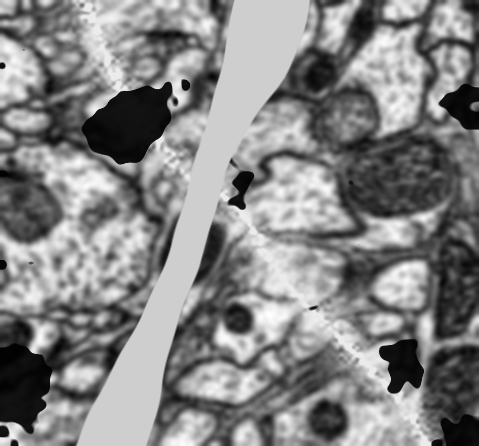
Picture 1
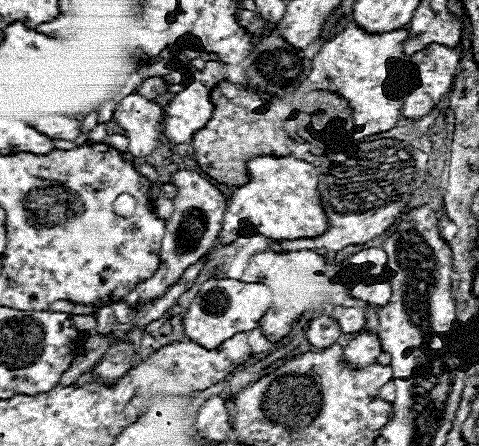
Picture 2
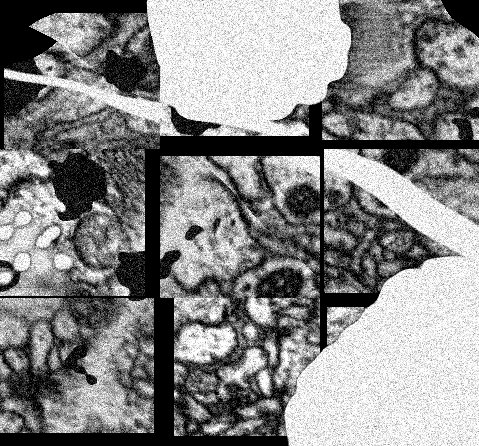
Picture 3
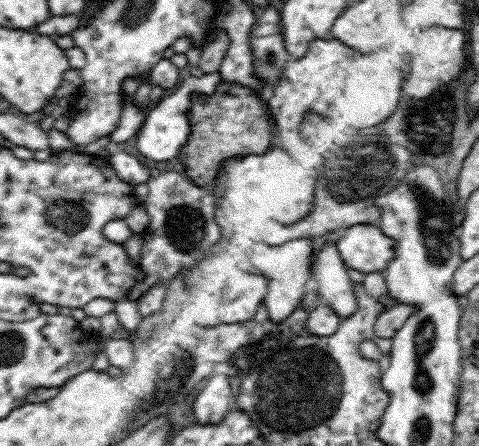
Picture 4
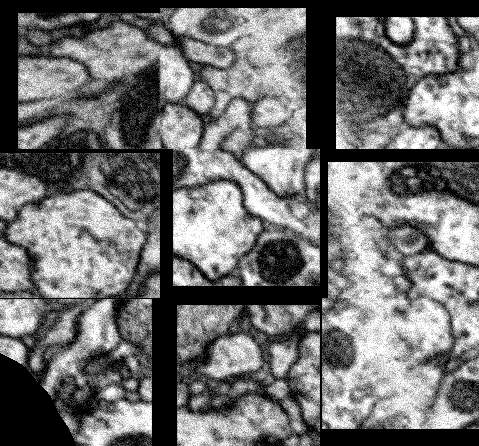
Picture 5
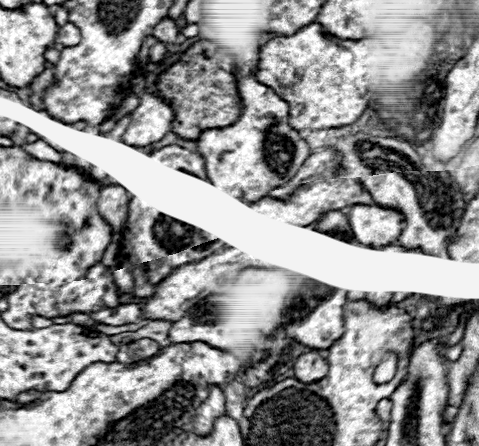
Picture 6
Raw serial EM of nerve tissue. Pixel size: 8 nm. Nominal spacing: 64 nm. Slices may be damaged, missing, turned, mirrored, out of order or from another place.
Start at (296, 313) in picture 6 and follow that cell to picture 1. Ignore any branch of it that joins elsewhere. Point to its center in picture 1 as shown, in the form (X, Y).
(387, 325)

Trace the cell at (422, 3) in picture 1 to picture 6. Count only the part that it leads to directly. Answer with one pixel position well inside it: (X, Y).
(353, 13)

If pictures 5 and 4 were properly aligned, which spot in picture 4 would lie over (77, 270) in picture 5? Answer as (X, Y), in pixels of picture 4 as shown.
(311, 83)

